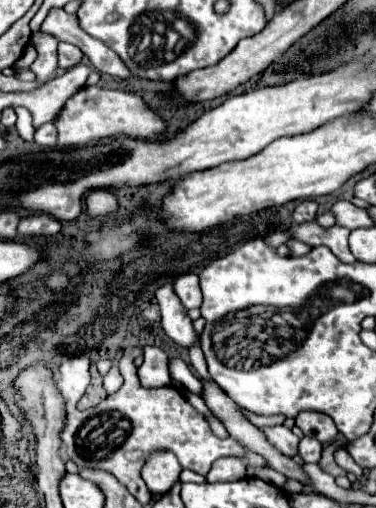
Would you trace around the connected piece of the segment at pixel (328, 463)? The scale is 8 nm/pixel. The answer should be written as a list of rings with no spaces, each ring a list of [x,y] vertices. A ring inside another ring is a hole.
[[[338,440],[332,442],[332,444],[328,444],[328,446],[324,446],[322,458],[320,458],[320,462],[318,462],[318,466],[320,466],[324,472],[332,474],[332,476],[344,476],[344,474],[346,474],[342,468],[336,466],[336,462],[334,462],[334,458],[332,458],[332,454],[334,454],[334,450],[336,450],[338,446],[342,446],[342,442],[338,442]]]

